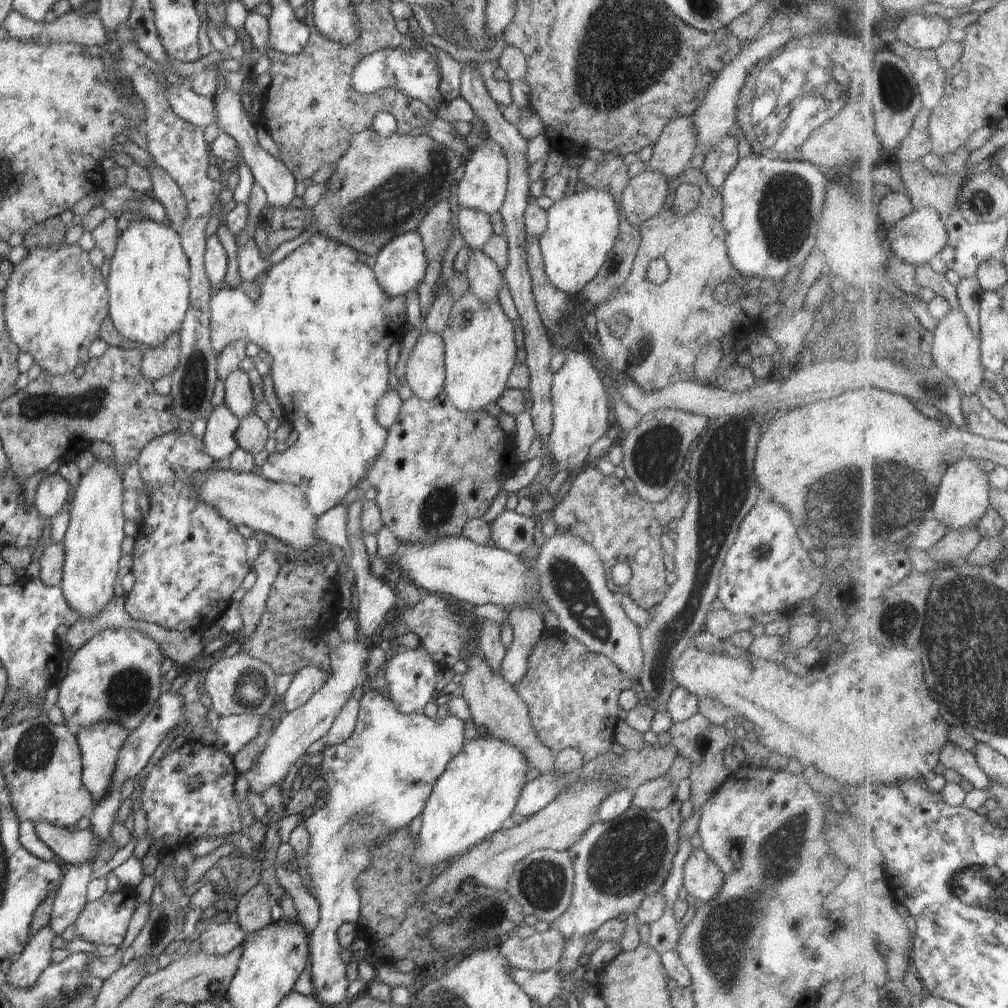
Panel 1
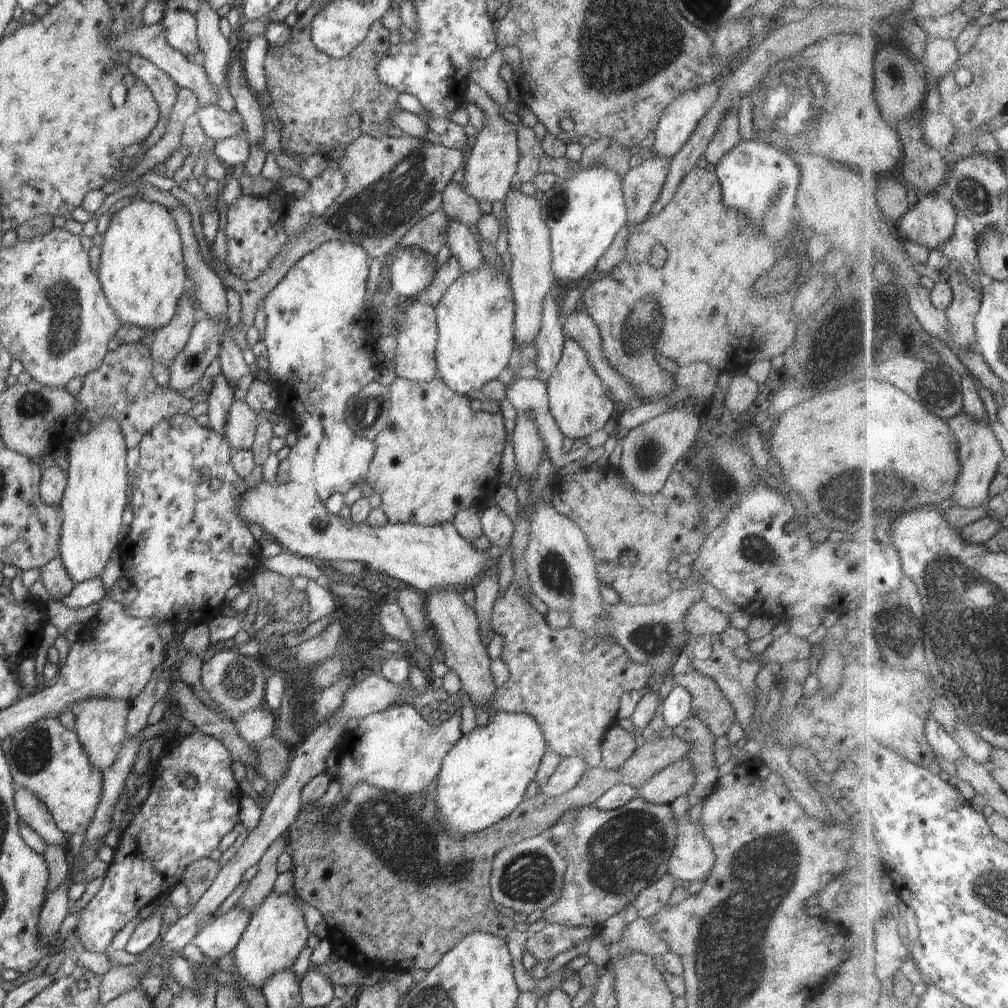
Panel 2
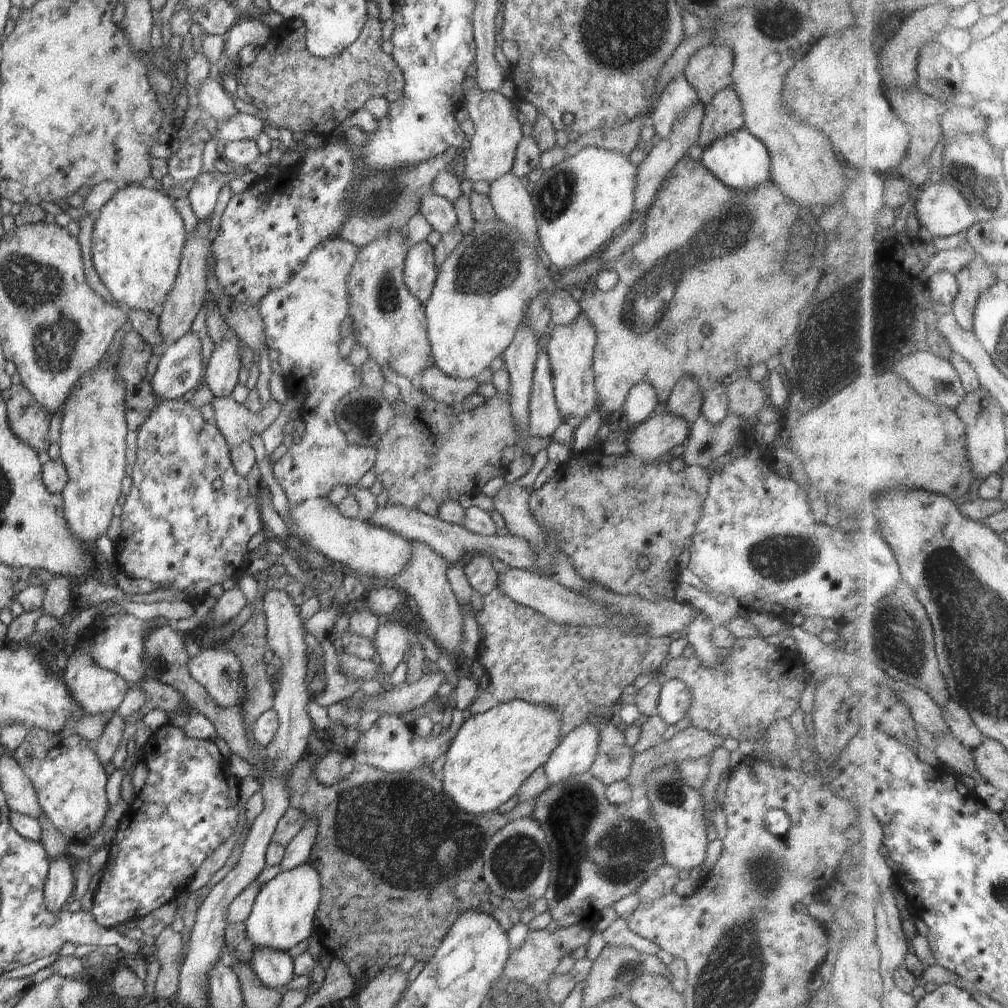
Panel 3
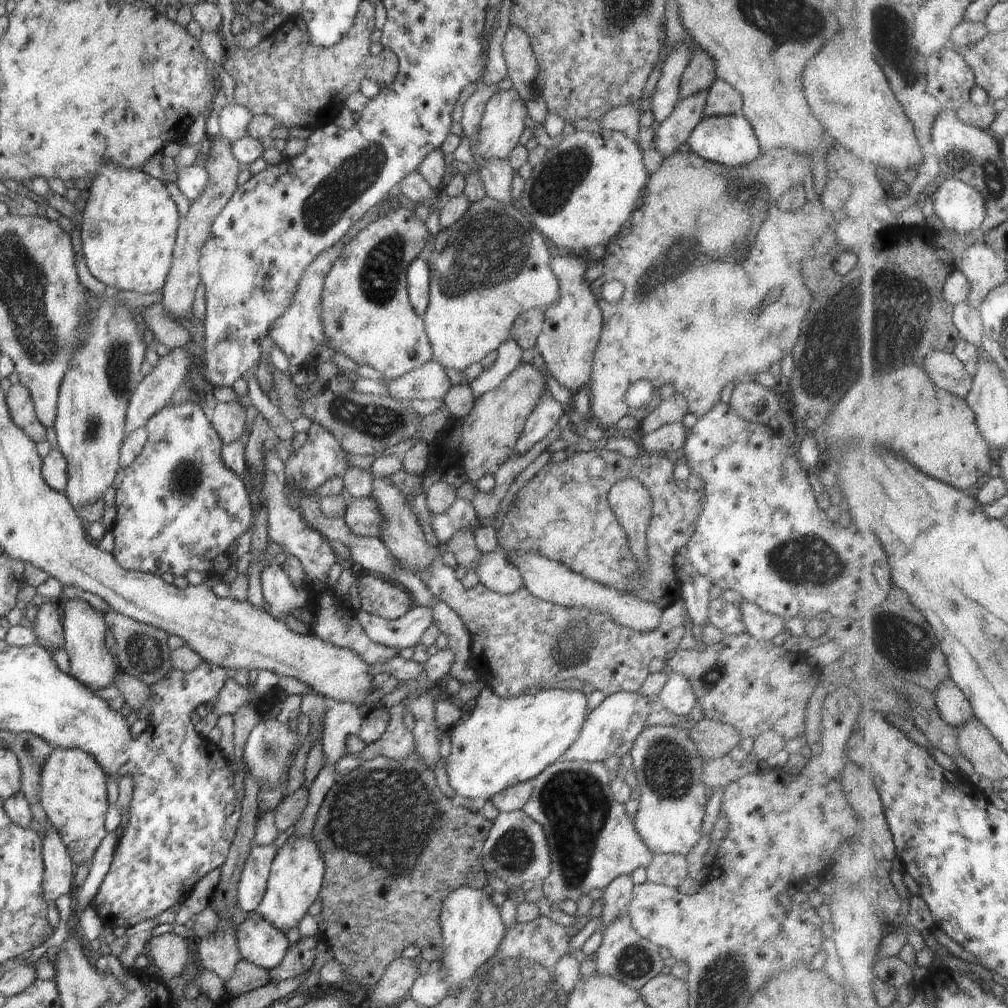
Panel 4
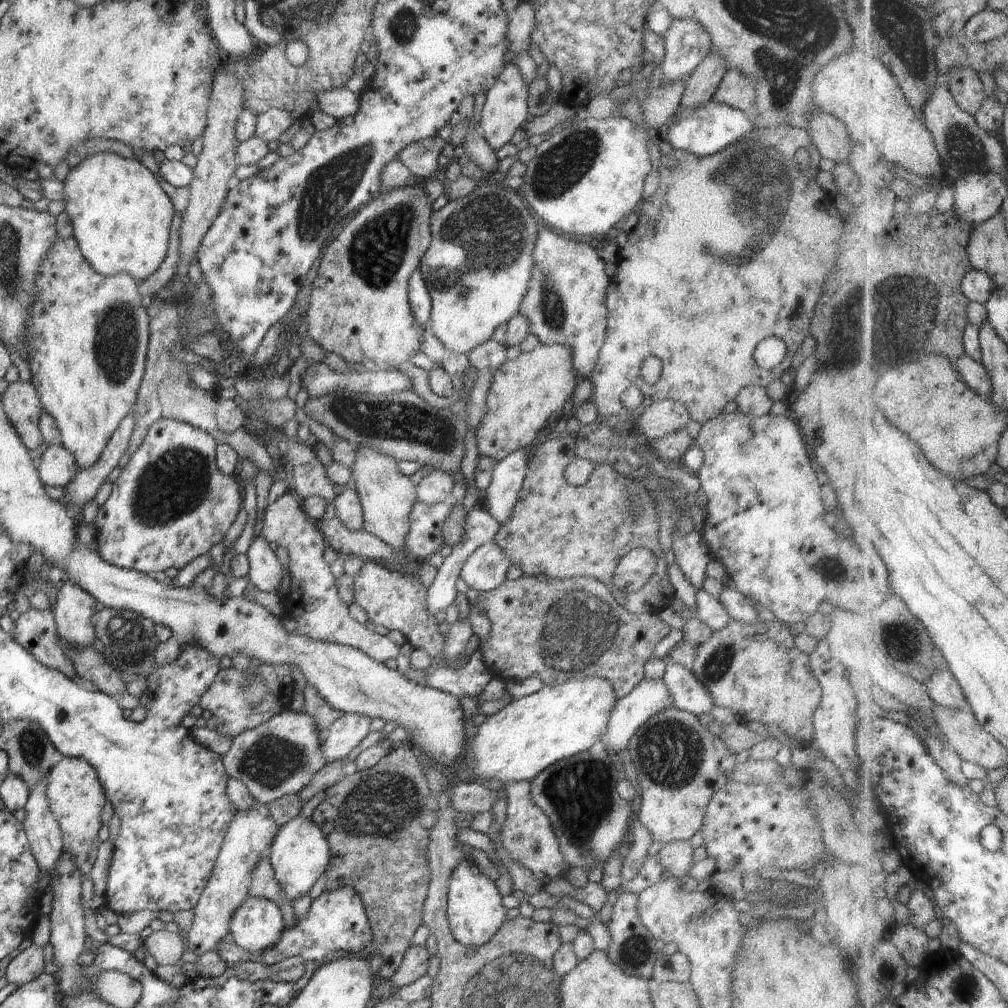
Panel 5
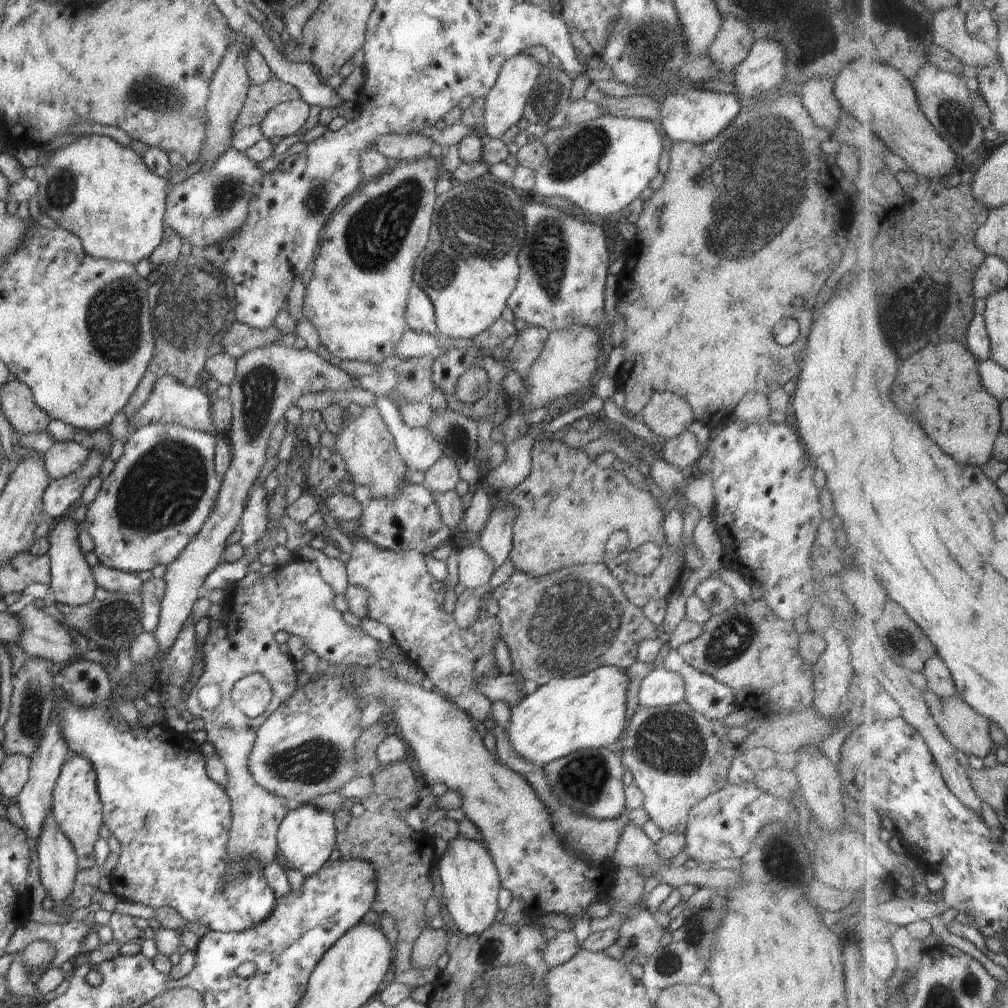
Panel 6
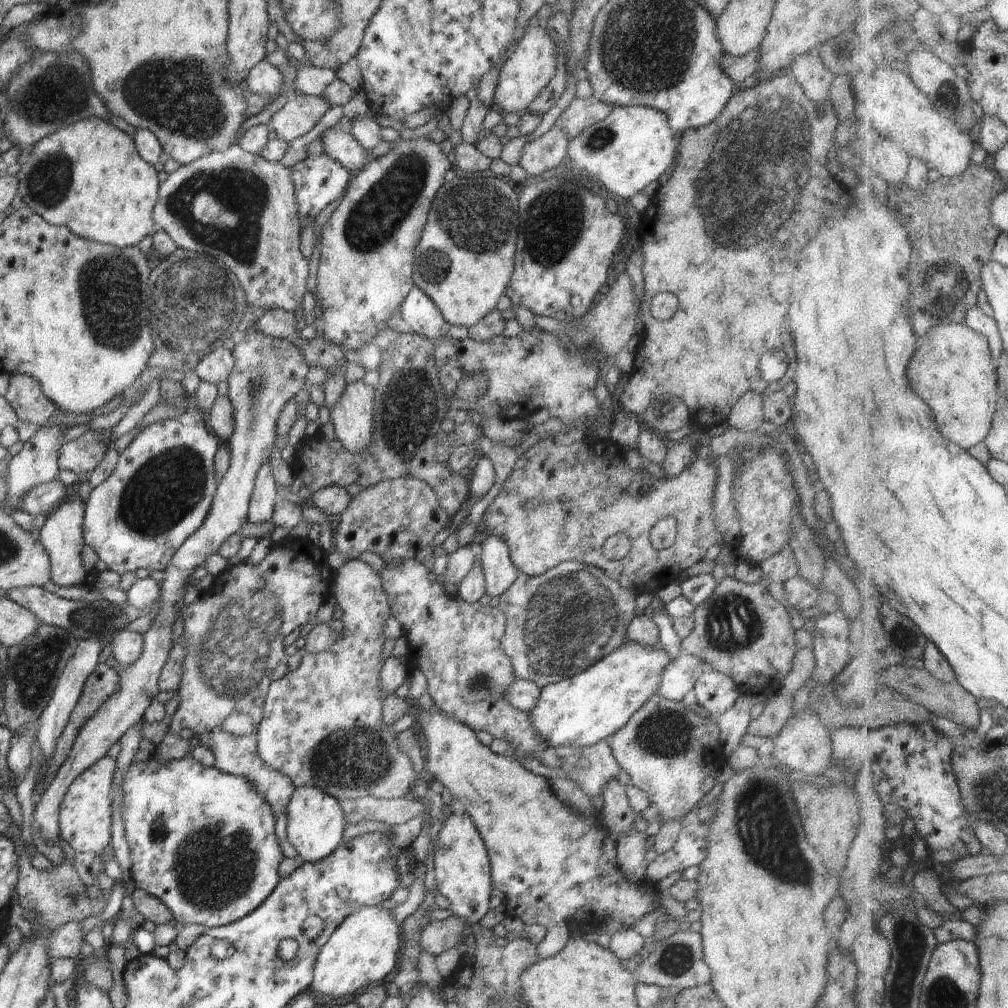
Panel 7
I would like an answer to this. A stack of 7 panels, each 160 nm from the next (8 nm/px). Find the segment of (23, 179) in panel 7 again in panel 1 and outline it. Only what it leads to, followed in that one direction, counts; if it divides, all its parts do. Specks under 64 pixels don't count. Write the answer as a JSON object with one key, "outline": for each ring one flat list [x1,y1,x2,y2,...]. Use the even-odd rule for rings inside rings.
{"outline":[[146,217,130,221,124,232,120,232,117,237,109,278,106,280,109,290,108,318,126,340,140,342,143,344,143,349,162,344,167,336,179,332,190,306,189,274,189,260,178,230]]}

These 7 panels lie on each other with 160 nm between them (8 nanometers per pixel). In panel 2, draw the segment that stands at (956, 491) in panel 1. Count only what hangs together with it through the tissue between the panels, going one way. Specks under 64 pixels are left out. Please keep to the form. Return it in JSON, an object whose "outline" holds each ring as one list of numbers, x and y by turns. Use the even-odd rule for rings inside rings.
{"outline":[[964,412,951,418,951,423,960,437,963,458,963,476,959,480,959,490,954,500,957,505,974,508,991,500,991,486,999,475,1000,462,1004,460,1005,450,995,430,986,421,979,421,976,417]]}

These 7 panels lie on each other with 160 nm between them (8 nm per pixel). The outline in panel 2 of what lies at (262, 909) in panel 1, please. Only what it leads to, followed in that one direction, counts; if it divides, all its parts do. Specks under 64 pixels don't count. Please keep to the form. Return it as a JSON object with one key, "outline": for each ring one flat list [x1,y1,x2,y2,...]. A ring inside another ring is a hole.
{"outline":[[287,832,280,835,263,852,262,858,257,862,258,871,250,881,248,888,238,899,236,905,240,905,249,915,260,906,265,896,274,891,275,882,278,878,277,860,282,853,291,852]]}

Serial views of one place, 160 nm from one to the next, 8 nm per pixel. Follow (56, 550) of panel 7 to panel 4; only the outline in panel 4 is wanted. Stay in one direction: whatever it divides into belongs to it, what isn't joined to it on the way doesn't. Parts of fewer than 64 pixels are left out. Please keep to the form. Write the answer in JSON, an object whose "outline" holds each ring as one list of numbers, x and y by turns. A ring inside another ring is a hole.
{"outline":[[80,597,63,602,62,624,65,638,65,650,69,656,70,671,76,680,91,688,95,693,98,688,104,688,113,684,114,675,119,668,116,666,116,660,112,656,109,648,106,647,104,638,106,638,107,624,103,615,92,607,87,601]]}

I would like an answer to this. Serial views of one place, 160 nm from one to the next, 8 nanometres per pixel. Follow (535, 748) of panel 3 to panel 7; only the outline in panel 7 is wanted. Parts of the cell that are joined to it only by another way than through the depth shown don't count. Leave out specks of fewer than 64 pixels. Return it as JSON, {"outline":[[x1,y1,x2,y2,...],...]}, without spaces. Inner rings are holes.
{"outline":[[626,641,625,645,619,646,615,651,608,653,602,660,597,660,590,668,584,669,574,676,560,680,557,683,550,683,548,686,541,688,541,697,538,704,528,713,531,716,533,727,547,740,549,748,559,747,589,747,599,743,600,740,605,740,606,737,611,737,615,732,618,732,629,720,630,717,652,696,658,692,660,679,662,678,663,670,672,662,669,652,664,650,661,645,641,645,634,641]]}

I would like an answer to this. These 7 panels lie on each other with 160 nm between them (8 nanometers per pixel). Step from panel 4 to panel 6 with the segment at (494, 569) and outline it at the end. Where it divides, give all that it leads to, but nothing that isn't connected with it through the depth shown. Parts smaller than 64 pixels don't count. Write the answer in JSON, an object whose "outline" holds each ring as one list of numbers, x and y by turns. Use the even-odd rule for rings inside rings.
{"outline":[[466,545,458,552,457,567,459,584,466,589,485,585,494,572,492,559,478,545]]}

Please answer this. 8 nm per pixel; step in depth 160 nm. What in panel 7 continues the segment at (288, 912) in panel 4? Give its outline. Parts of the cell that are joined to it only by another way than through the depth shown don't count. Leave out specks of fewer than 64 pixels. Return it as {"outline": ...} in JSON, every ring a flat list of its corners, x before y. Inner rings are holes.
{"outline":[[314,785,295,787,287,806,287,837,304,863,315,863,332,854,342,843,345,823,344,813,337,798]]}

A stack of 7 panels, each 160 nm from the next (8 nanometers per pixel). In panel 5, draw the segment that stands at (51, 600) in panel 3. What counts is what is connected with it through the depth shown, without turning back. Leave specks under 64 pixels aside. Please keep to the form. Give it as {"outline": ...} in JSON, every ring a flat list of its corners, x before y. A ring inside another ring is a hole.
{"outline":[[30,608,14,621,11,637,44,666,64,673,74,680,77,675,72,661,59,645,60,636,53,612]]}

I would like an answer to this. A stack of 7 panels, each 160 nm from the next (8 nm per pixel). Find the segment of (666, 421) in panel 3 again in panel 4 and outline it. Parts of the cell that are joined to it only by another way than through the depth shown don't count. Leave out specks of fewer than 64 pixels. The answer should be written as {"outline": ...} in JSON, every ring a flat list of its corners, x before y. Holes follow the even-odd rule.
{"outline":[[680,422,661,426,658,430,638,435,637,438,647,454,664,454,665,452,681,454,686,435,687,429]]}

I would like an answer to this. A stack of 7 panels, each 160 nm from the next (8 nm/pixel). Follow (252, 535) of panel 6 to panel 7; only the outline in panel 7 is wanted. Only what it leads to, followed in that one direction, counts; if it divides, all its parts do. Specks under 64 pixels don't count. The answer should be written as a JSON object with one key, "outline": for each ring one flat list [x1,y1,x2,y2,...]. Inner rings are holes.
{"outline":[[264,463,256,473,255,487,249,500,249,513,247,514,249,522,254,524,271,522,273,508,277,503,277,485,271,465]]}

